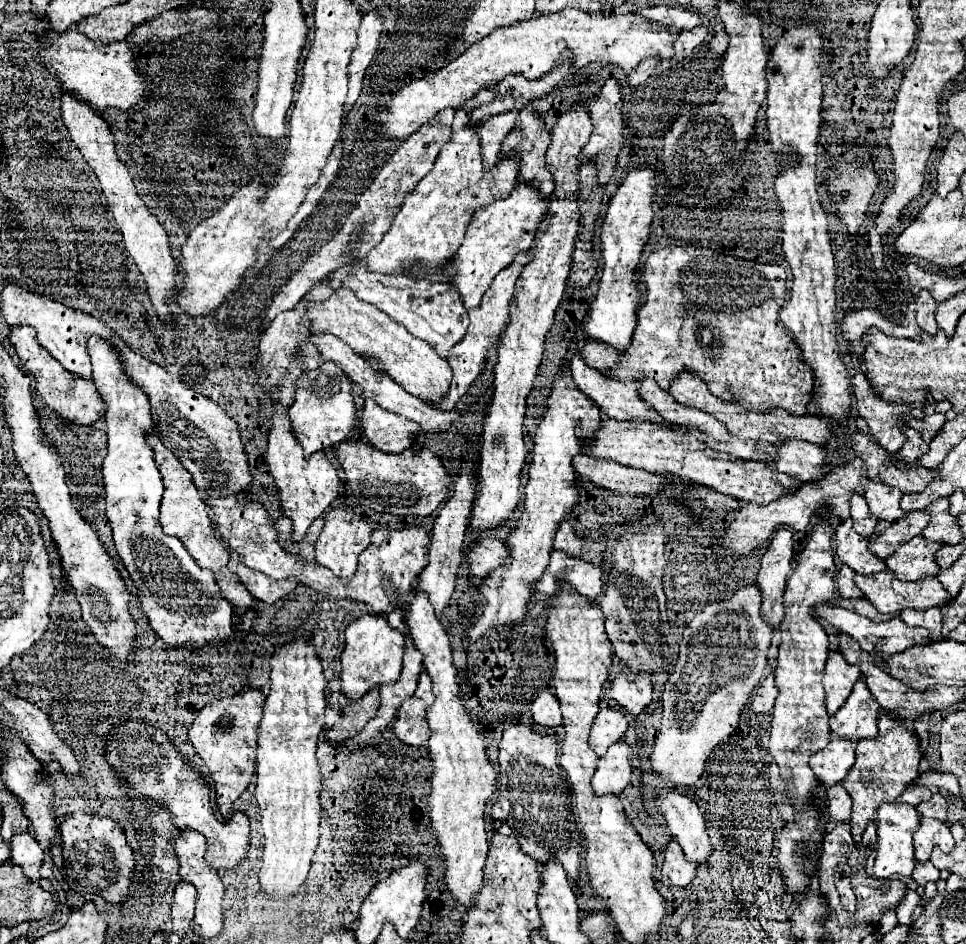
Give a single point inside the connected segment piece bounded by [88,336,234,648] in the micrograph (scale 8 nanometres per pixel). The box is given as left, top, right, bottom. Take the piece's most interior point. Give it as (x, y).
(181, 601)

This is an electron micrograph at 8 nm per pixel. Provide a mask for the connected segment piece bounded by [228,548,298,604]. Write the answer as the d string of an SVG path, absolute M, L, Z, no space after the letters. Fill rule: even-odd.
M229 548L230 562L228 562L228 568L230 572L234 572L240 582L246 586L246 590L256 598L256 600L262 600L266 604L274 604L276 600L284 598L286 594L290 594L296 586L298 586L298 580L296 578L284 578L284 580L274 580L262 572L256 572L256 570L250 570L248 566L242 564L242 558L235 551Z

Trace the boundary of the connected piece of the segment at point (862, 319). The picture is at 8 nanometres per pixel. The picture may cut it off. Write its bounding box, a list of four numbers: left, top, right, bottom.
[842,308,884,340]

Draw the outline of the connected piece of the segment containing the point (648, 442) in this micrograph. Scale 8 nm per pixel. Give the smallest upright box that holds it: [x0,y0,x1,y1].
[584,418,798,504]

